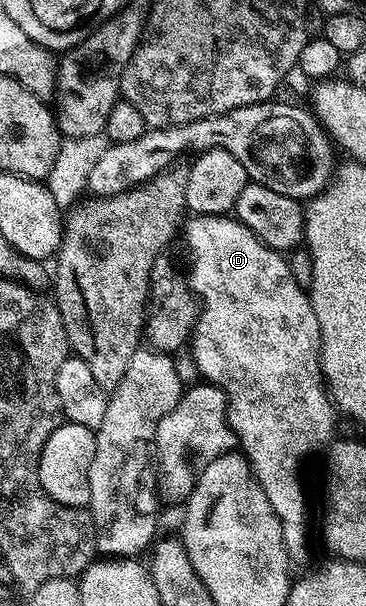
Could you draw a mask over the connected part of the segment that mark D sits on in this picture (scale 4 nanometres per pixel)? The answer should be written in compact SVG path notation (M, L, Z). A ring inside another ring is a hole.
M195 216L194 218L188 219L185 224L185 232L187 228L187 244L191 247L191 276L189 275L189 283L191 287L191 291L195 294L196 297L201 301L201 311L199 314L199 318L195 324L194 333L189 341L189 349L191 348L191 352L195 355L195 364L199 367L199 372L204 381L216 384L218 388L222 388L224 392L227 394L227 420L231 424L231 429L235 432L235 438L238 444L238 447L241 449L242 455L246 456L247 461L251 463L251 473L255 475L257 478L257 482L261 486L261 490L265 490L265 498L269 498L269 506L273 506L273 510L277 514L277 518L280 522L282 522L281 526L281 534L283 535L283 541L285 542L285 546L287 547L288 557L292 561L295 560L303 560L307 556L307 496L303 493L303 484L299 481L299 467L303 464L303 459L306 458L307 455L310 454L311 451L314 450L315 447L318 446L319 443L322 445L324 442L330 441L332 439L333 433L331 431L335 428L335 416L337 417L336 409L333 407L333 401L325 387L325 381L323 378L323 370L319 363L319 347L323 345L321 342L321 330L319 329L319 323L317 322L317 314L313 310L313 306L311 305L311 298L306 287L299 288L299 284L295 281L295 276L291 273L291 268L286 264L285 261L282 260L280 253L275 251L272 248L266 247L262 241L258 239L248 229L245 225L239 223L239 221L235 218L228 218L227 216Z

